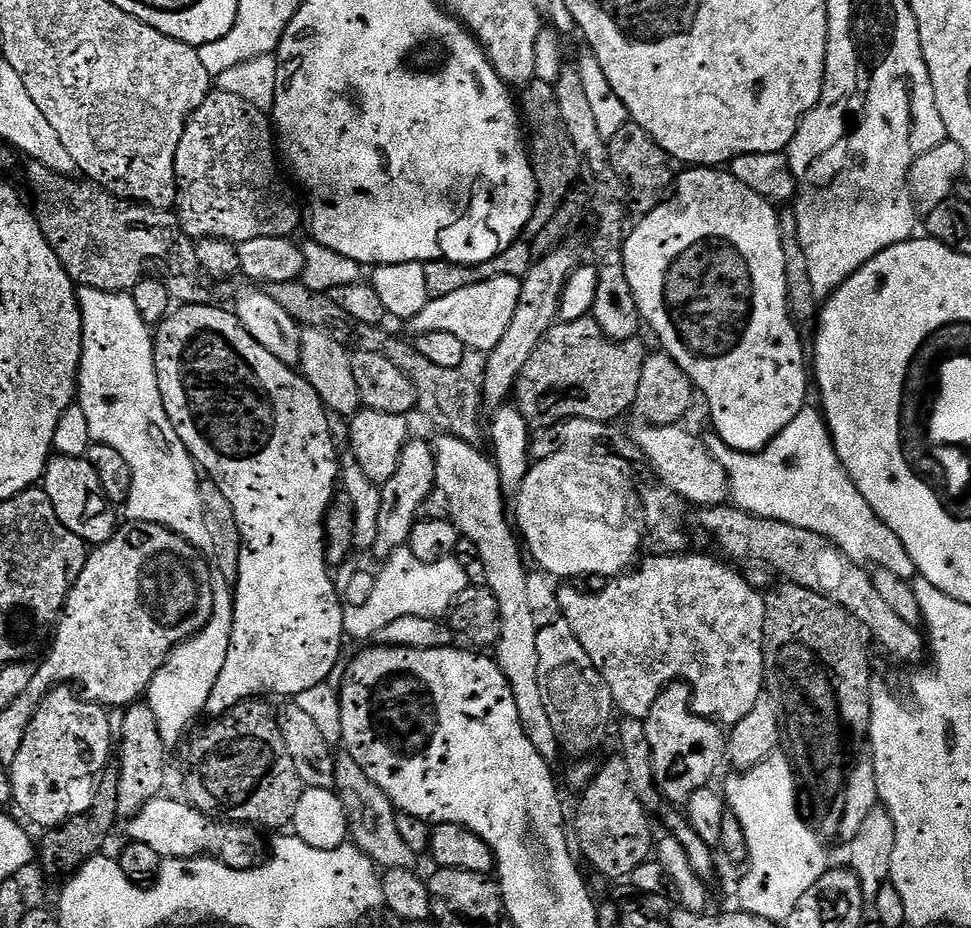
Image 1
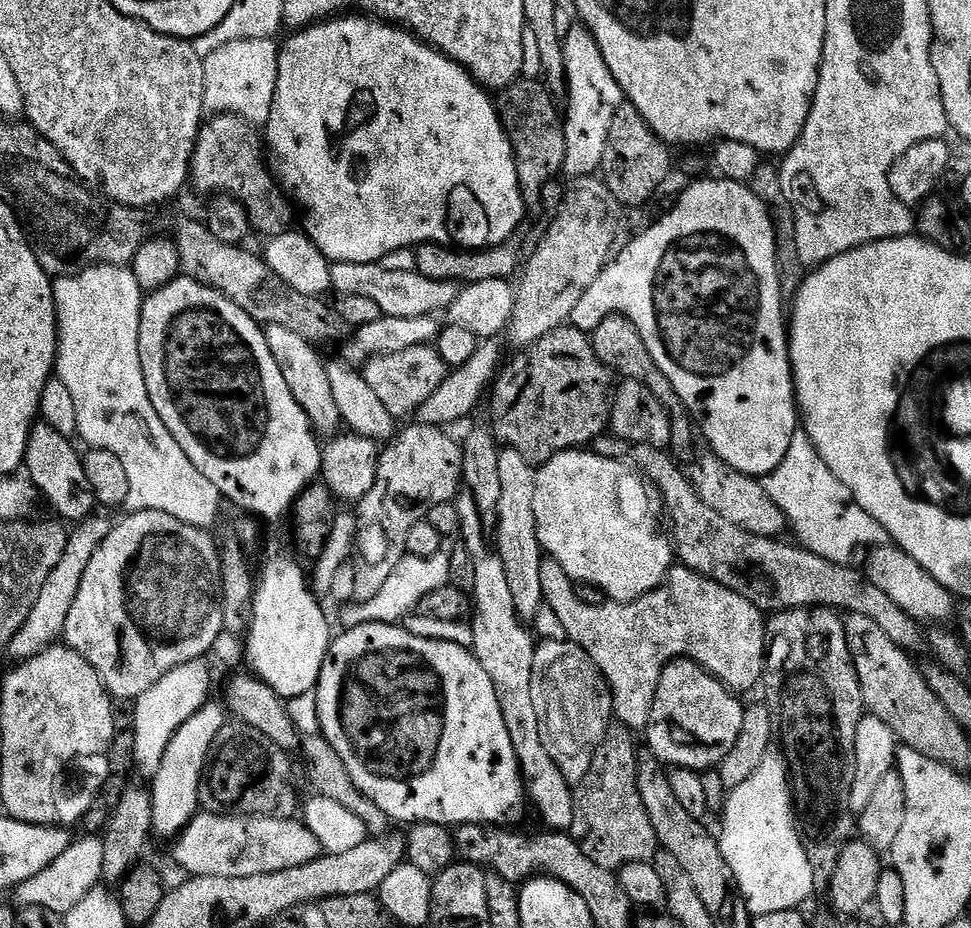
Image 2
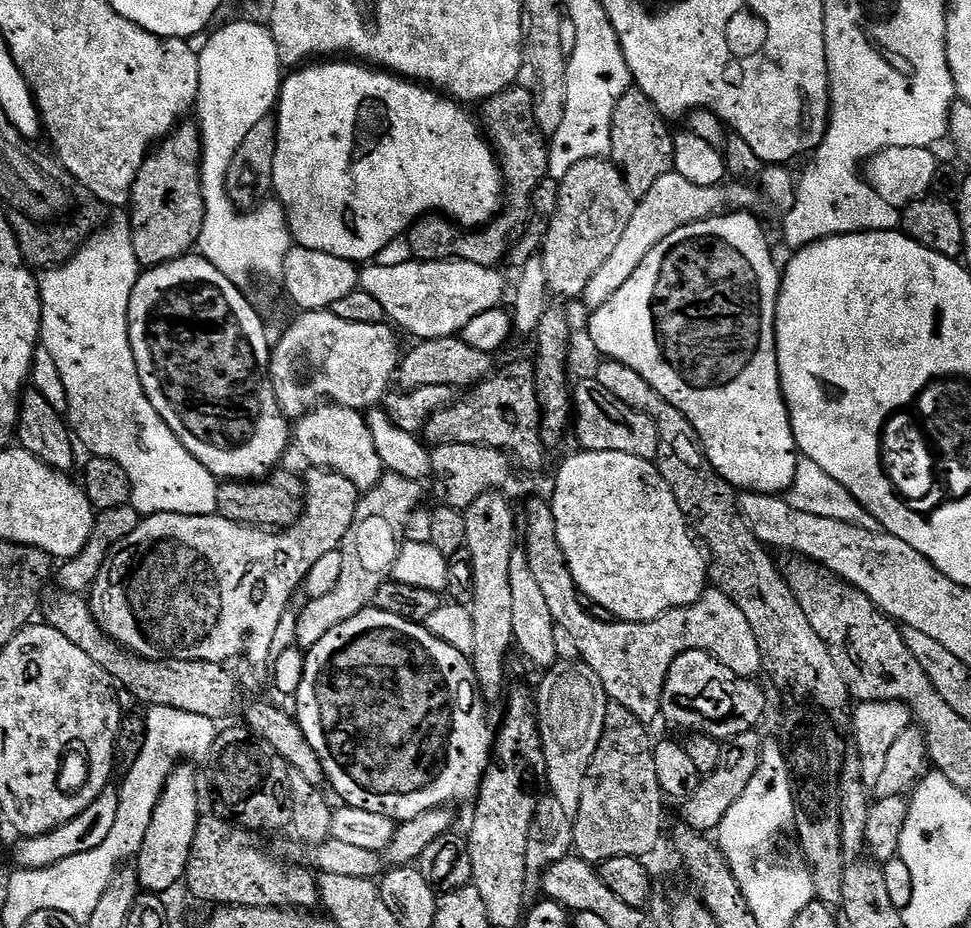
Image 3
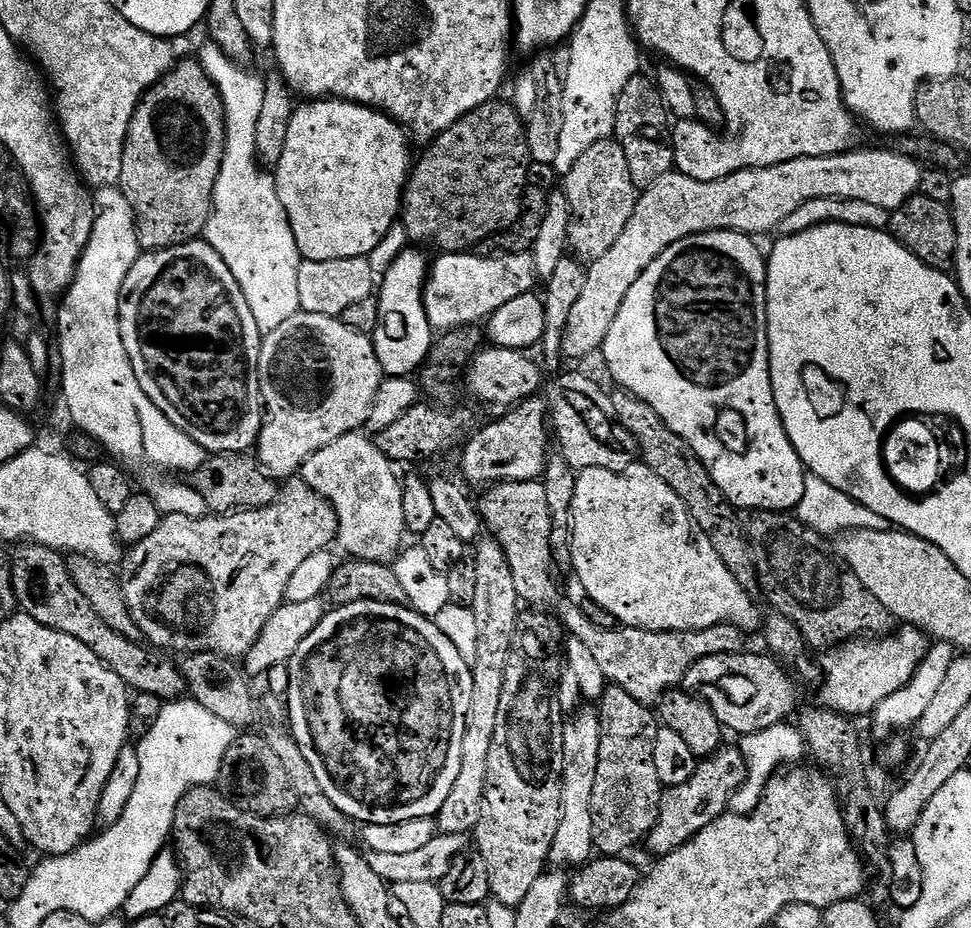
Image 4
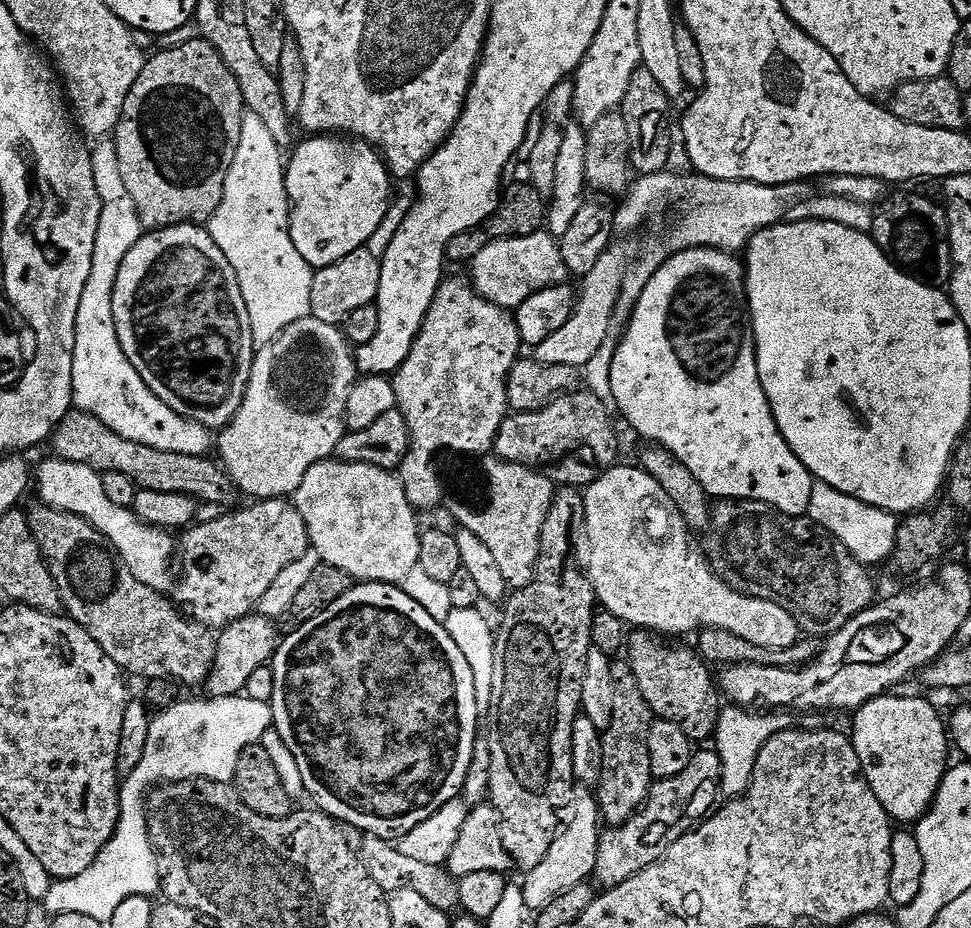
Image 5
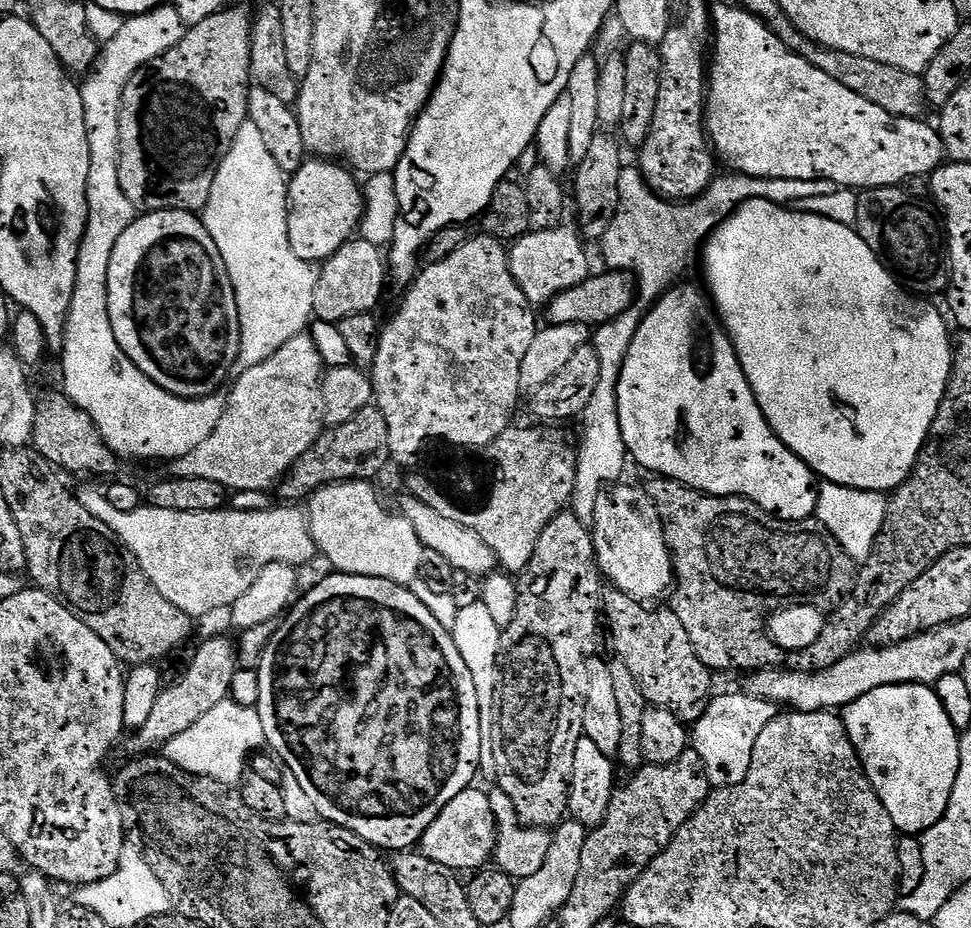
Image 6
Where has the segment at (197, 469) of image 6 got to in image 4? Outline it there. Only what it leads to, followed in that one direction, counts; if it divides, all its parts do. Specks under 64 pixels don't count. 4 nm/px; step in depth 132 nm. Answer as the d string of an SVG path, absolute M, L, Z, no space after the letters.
M299 311L294 318L290 318L290 322L282 322L282 326L278 326L278 330L263 333L260 341L260 357L258 358L258 366L256 367L256 380L258 381L258 388L260 384L258 395L266 411L262 416L260 437L254 445L254 456L259 461L261 468L273 480L284 482L289 478L295 477L303 469L308 459L318 450L330 446L330 442L338 442L338 438L359 433L368 423L368 415L374 406L374 394L378 394L378 386L383 379L385 379L385 374L380 368L378 354L372 345L372 337L364 336L360 332L350 330L350 326L343 324L337 317Z

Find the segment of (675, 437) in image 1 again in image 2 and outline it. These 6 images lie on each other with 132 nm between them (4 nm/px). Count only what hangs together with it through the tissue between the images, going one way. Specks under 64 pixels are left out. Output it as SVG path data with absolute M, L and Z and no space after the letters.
M705 454L693 462L690 479L696 487L698 498L702 498L702 502L706 502L710 510L722 514L722 518L734 522L734 526L742 526L742 530L759 536L780 538L785 535L783 532L784 528L786 532L786 521L782 510L772 501L770 494L757 477L742 474L726 462L722 462L722 458Z

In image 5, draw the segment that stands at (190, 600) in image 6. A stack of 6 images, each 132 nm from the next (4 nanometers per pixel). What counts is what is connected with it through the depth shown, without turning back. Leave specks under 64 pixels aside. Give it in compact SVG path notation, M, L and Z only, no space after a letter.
M51 458L40 469L34 472L34 488L40 491L40 496L45 505L49 508L57 508L63 512L69 512L75 516L81 516L84 520L89 520L94 527L103 535L108 537L108 541L116 549L116 553L120 555L120 560L126 562L126 566L130 570L130 574L134 574L134 578L138 578L138 582L142 582L146 586L153 588L155 592L167 593L174 584L174 564L172 568L173 558L177 555L178 544L174 539L171 531L155 528L136 517L135 512L131 508L123 508L122 506L114 506L114 502L110 502L110 498L106 498L106 490L104 489L104 478L101 473L95 472L90 466L82 466L74 462L66 462L59 458Z

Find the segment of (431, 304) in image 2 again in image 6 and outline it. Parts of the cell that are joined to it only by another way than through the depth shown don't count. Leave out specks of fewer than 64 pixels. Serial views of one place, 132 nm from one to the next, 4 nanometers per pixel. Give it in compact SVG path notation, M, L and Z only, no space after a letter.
M557 226L555 228L533 230L511 245L508 261L510 262L510 270L514 274L514 282L518 282L522 294L526 294L526 298L533 306L548 305L555 296L578 286L583 280L587 280L590 275L588 256L584 253L585 241L575 227L564 227Z

